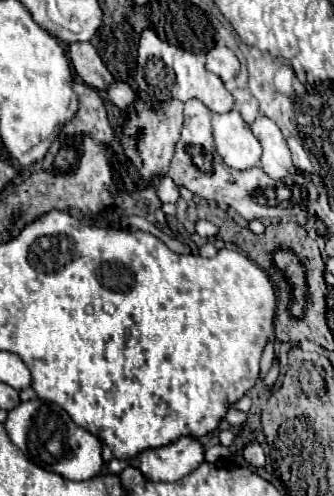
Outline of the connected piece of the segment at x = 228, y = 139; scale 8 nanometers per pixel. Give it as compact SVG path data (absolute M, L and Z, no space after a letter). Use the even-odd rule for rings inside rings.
M237 109L213 115L213 137L217 153L229 167L251 169L259 165L261 145Z

